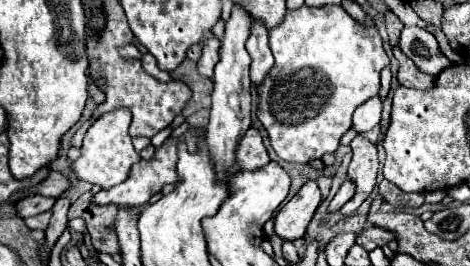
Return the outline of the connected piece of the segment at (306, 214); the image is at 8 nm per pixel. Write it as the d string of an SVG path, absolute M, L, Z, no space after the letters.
M307 181L301 191L277 213L275 217L275 233L283 241L303 239L307 225L321 203L321 193L315 181Z

